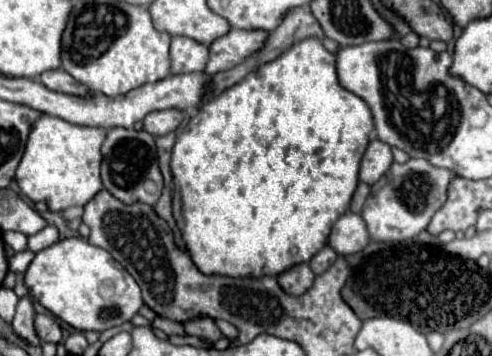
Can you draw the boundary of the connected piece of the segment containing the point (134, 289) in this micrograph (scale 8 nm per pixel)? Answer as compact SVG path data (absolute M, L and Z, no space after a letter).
M80 237L62 239L36 253L24 279L26 287L50 313L78 331L106 331L130 321L140 307L142 291L134 277L104 249Z

